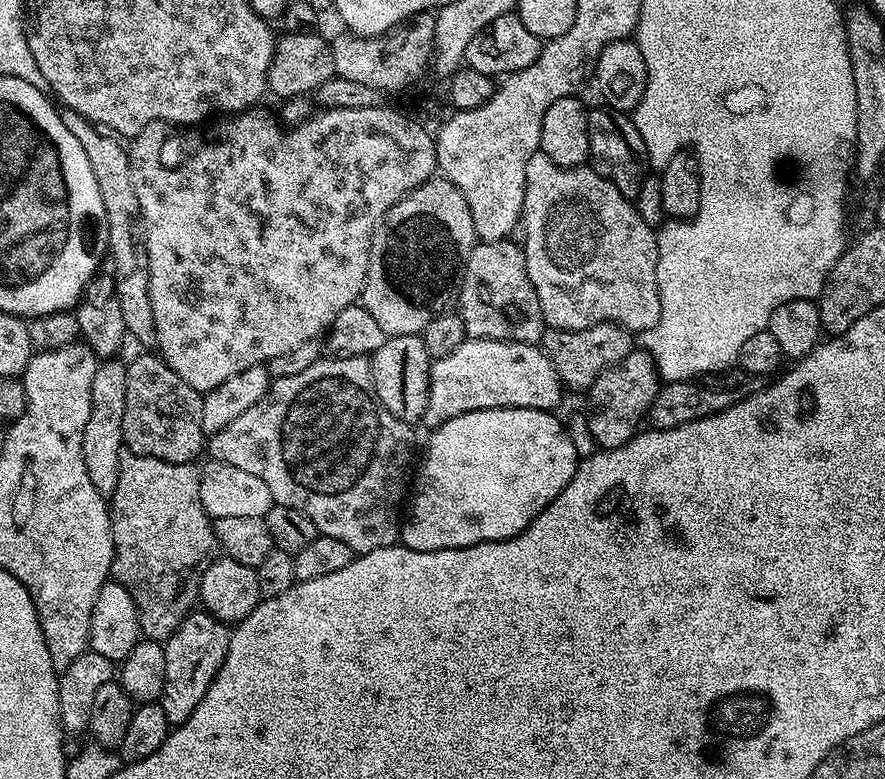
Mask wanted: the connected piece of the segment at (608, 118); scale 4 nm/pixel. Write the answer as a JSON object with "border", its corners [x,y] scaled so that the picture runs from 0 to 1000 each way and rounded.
{"border":[[[686,136],[669,139],[664,146],[664,176],[667,177],[667,211],[673,222],[685,228],[706,254],[718,254],[733,225],[734,212],[730,198],[730,182],[716,162],[713,148],[694,144]]]}

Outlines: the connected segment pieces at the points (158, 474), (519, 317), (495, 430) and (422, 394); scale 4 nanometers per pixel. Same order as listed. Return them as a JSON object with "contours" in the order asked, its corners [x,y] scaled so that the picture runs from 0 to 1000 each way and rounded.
{"contours":[[[[144,578],[137,579],[136,582],[133,624],[124,639],[127,689],[129,691],[129,716],[127,718],[125,743],[130,746],[130,748],[137,750],[147,763],[147,768],[151,768],[156,783],[156,793],[158,795],[158,810],[168,822],[189,824],[197,814],[197,809],[201,809],[201,804],[210,795],[214,786],[223,779],[226,769],[228,737],[237,728],[241,719],[245,718],[246,710],[249,709],[249,698],[244,693],[244,679],[237,671],[237,664],[233,660],[233,655],[226,643],[226,635],[224,634],[225,623],[226,601],[223,599],[220,594],[198,596],[197,593],[188,593],[186,591],[180,591],[179,588],[157,585],[156,583],[151,583]]],[[[575,306],[542,311],[534,318],[518,371],[518,399],[524,411],[525,433],[534,436],[584,436],[588,442],[611,440],[617,422],[612,393],[608,393],[608,377],[603,377],[599,352],[594,352],[591,317],[581,309]]],[[[550,524],[549,526],[536,526],[527,531],[518,531],[518,537],[508,537],[499,542],[495,548],[487,551],[488,561],[484,565],[484,576],[479,580],[479,592],[475,602],[469,602],[468,615],[463,621],[463,635],[459,642],[459,661],[455,664],[452,675],[451,697],[463,706],[485,709],[486,706],[513,706],[514,703],[530,703],[545,696],[555,693],[575,693],[577,688],[584,688],[644,619],[649,608],[653,587],[649,578],[649,567],[644,567],[638,540],[632,539],[628,531],[614,524]]],[[[473,430],[437,433],[434,442],[427,444],[427,449],[418,458],[420,494],[425,510],[432,516],[432,521],[441,526],[441,531],[445,531],[445,537],[450,537],[455,544],[470,547],[470,543],[473,546],[478,540],[488,465],[489,461],[484,456]]]]}

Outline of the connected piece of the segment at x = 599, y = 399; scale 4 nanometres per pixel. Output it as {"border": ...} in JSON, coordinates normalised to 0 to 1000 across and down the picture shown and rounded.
{"border":[[[715,449],[697,467],[676,479],[675,488],[664,497],[664,546],[675,576],[697,575],[712,567],[724,553],[739,511],[746,504],[748,489],[741,474],[741,461],[731,449]]]}

